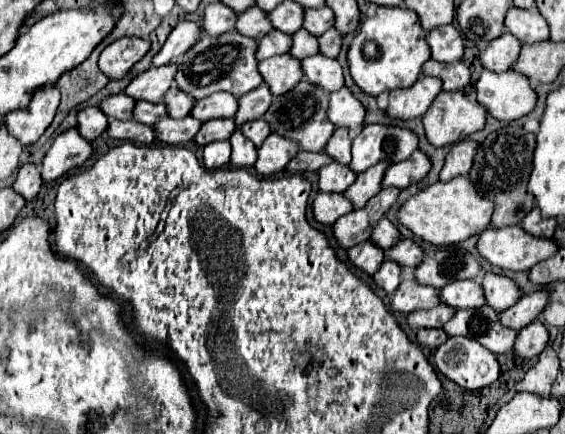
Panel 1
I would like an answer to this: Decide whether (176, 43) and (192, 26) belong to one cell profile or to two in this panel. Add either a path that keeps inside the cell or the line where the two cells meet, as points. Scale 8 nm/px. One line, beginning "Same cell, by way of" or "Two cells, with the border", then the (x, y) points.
Same cell, by way of (175, 41)

